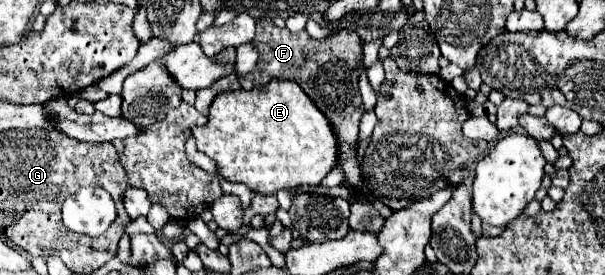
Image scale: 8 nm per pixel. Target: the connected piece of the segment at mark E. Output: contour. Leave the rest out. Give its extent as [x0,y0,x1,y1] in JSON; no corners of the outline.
[192,79,340,195]

